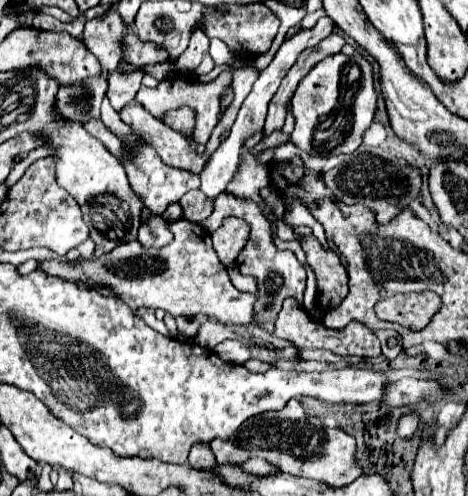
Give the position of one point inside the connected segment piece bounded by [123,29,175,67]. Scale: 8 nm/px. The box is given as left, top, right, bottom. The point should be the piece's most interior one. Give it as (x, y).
(135, 51)

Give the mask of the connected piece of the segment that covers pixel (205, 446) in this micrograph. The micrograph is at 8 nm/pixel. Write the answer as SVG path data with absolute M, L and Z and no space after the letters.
M195 443L189 453L189 465L197 469L211 469L217 465L209 443Z

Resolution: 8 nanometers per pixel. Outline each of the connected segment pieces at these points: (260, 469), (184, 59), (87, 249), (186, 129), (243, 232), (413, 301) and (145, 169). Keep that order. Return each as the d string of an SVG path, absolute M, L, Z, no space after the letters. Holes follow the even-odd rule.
M249 458L245 463L238 464L244 471L251 471L255 475L269 475L269 473L275 473L277 469L273 465L267 465L267 461L263 461L261 458Z
M195 29L195 33L191 35L191 41L189 41L189 47L179 57L179 65L175 65L175 69L179 73L203 75L203 73L209 73L213 67L215 67L215 63L209 55L209 39L205 37L205 33L199 33L199 29Z
M88 238L85 242L80 244L79 246L71 249L67 254L67 259L76 259L79 256L93 256L95 249L95 244L91 238Z
M177 109L177 111L167 113L165 123L171 129L175 129L177 133L183 133L185 137L189 137L191 129L193 129L193 123L195 123L195 113L191 113L191 109Z
M225 221L213 235L215 251L223 265L231 265L247 241L247 223L245 221Z
M405 293L391 299L383 299L375 305L377 317L393 321L411 329L423 329L429 317L439 311L439 297L435 293Z
M127 135L121 143L125 149L125 169L127 169L127 175L131 179L131 187L137 193L137 197L141 197L141 201L145 201L145 207L153 215L163 215L167 205L177 203L185 193L191 189L198 189L200 186L198 175L183 173L179 169L175 171L169 165L163 165L163 161L155 153L155 149L147 143L139 143L135 135ZM131 151L135 151L135 153L131 153Z

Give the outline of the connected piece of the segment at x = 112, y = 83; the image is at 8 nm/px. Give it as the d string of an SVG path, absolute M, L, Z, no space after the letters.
M119 71L111 73L107 95L111 99L111 107L117 113L121 113L121 109L125 109L135 99L141 79L143 79L143 73L131 73L131 75L123 75Z

